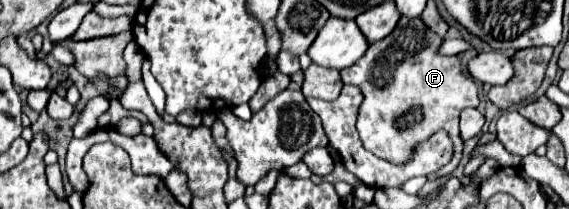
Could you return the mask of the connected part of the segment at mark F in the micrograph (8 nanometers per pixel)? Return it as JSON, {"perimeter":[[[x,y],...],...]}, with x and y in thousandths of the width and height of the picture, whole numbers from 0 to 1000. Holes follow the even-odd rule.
{"perimeter":[[[705,86],[698,134],[673,191],[652,211],[645,249],[613,325],[599,335],[603,402],[620,402],[638,440],[638,498],[631,517],[627,622],[638,670],[638,699],[666,756],[677,756],[691,785],[719,775],[729,699],[754,670],[764,632],[782,622],[796,679],[796,766],[782,785],[772,823],[750,842],[764,861],[768,842],[793,833],[810,766],[810,651],[807,651],[807,536],[821,507],[842,498],[842,431],[831,373],[817,354],[817,325],[800,268],[772,268],[768,230],[775,182],[761,163],[740,86],[719,96]],[[740,507],[743,584],[729,593],[719,622],[698,622],[694,574],[715,526]]]}

